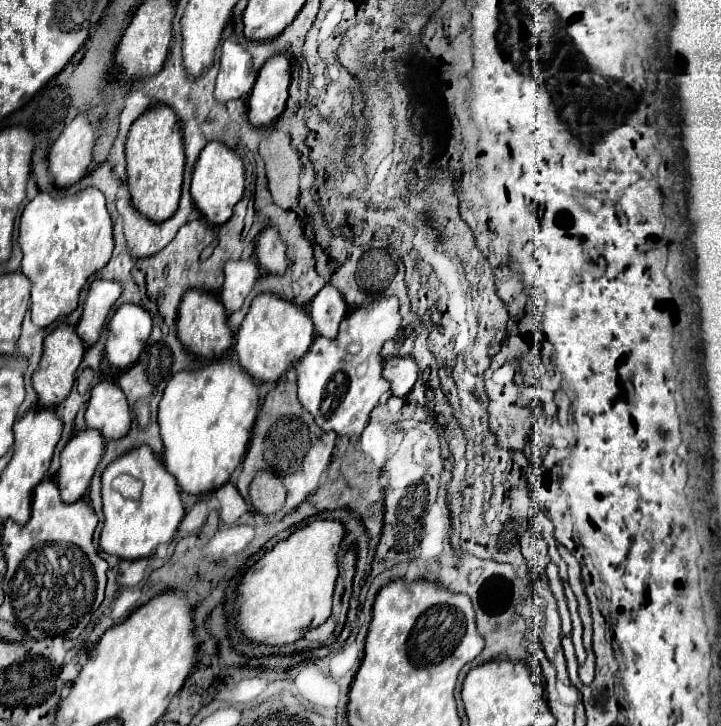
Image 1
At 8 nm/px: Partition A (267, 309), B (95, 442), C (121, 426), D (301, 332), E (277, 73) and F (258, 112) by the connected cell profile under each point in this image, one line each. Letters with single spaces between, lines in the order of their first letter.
A D
B
C
E F

